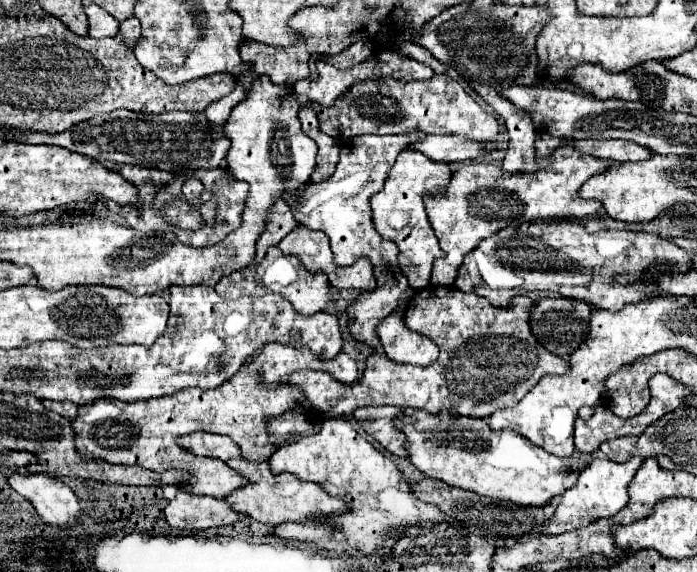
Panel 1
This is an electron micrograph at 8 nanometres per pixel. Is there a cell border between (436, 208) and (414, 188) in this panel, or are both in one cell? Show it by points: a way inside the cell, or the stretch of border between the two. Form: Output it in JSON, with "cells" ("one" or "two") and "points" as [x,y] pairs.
{"cells":"two","points":[[433,263],[438,258],[442,258],[443,252],[439,245],[439,240],[431,227],[423,195],[447,188],[447,185],[451,182],[454,169]]}

